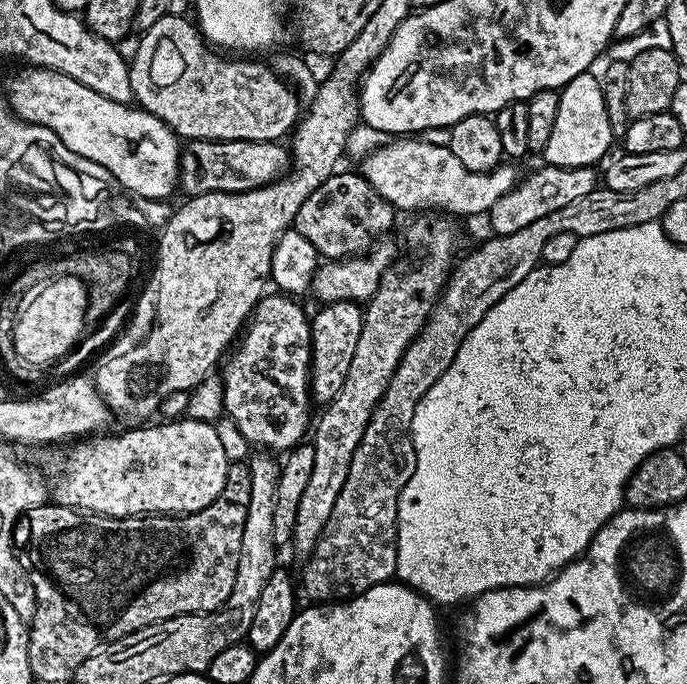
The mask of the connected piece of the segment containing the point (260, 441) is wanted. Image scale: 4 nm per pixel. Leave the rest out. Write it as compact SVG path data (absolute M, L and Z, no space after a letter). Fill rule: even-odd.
M265 294L256 305L238 343L236 353L227 357L223 365L224 412L231 423L238 426L239 435L257 449L284 454L296 447L309 435L313 419L314 401L310 395L312 375L312 325L309 313L299 308L297 301L287 294Z

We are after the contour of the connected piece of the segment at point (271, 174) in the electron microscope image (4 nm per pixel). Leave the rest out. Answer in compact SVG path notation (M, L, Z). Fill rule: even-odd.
M188 140L180 149L179 187L191 198L211 192L249 192L283 177L290 168L290 152L274 140Z

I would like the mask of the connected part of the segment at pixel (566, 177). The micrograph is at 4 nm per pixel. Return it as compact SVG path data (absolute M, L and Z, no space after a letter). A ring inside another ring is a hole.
M540 166L529 180L521 179L515 188L494 202L486 220L492 223L492 232L497 236L514 234L514 230L522 230L522 226L530 226L530 222L538 222L542 214L550 214L566 202L574 202L574 198L582 198L582 194L590 194L598 187L598 172L591 168L554 168Z

